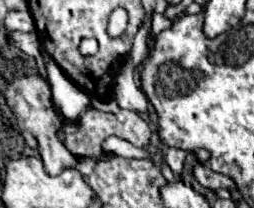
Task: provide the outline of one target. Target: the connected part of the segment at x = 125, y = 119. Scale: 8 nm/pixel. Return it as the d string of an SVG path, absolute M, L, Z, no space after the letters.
M87 109L81 117L79 131L65 135L65 147L75 157L99 159L103 155L101 143L109 135L127 139L133 145L149 145L151 129L147 121L143 121L135 111L119 111L113 115L97 109Z

